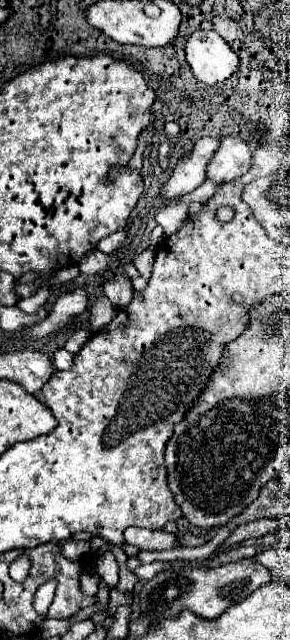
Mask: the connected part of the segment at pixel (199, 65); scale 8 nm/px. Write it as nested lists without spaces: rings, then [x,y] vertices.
[[[194,31],[186,37],[184,51],[194,77],[206,85],[224,81],[238,67],[238,55],[214,31]]]

